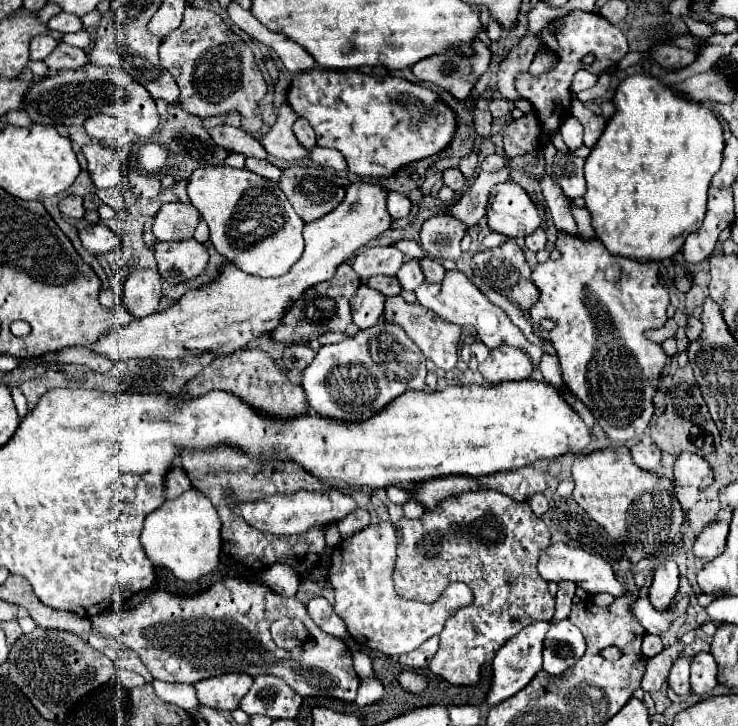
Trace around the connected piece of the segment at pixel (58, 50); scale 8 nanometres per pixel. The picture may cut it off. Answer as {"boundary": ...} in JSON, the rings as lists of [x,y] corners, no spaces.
{"boundary":[[[59,43],[51,55],[45,57],[45,65],[49,67],[51,73],[61,71],[61,69],[79,69],[83,65],[87,65],[87,53],[83,49],[71,47],[67,43]]]}

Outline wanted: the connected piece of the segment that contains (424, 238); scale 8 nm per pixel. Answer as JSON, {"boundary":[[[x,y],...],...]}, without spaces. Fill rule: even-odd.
{"boundary":[[[435,215],[427,219],[419,233],[419,245],[435,259],[453,259],[461,257],[461,239],[467,227],[447,215]]]}

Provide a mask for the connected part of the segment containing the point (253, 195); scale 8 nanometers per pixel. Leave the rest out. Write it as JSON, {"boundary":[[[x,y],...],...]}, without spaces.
{"boundary":[[[227,165],[203,167],[191,173],[187,193],[191,203],[197,207],[197,211],[209,225],[209,239],[213,247],[241,271],[247,271],[257,277],[279,277],[279,275],[285,275],[291,269],[291,265],[301,257],[303,253],[301,231],[305,223],[293,211],[291,203],[287,201],[287,197],[283,195],[283,191],[275,181],[259,177],[247,169],[233,169]]]}

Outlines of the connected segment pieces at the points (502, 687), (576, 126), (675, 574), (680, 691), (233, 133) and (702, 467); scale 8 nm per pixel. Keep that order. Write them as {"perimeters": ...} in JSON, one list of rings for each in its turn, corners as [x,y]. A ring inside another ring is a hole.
{"perimeters":[[[[533,623],[529,627],[525,627],[517,637],[509,639],[505,643],[505,647],[501,647],[493,659],[493,681],[491,681],[491,689],[485,697],[489,707],[499,705],[501,701],[513,697],[517,691],[521,691],[533,677],[537,671],[541,671],[541,647],[543,647],[543,637],[549,629],[549,623]]],[[[569,117],[563,125],[561,125],[561,131],[563,135],[563,141],[567,143],[569,149],[577,149],[583,145],[583,125],[575,119],[575,117]]],[[[665,561],[653,575],[653,583],[649,589],[649,601],[657,611],[669,609],[671,601],[677,595],[679,587],[679,569],[675,561]]],[[[689,657],[687,659],[679,659],[679,661],[673,663],[667,683],[675,691],[675,695],[687,695],[691,691],[691,683],[689,683]]],[[[219,125],[213,127],[209,131],[209,135],[213,137],[213,141],[221,147],[225,147],[227,151],[235,151],[235,153],[243,153],[245,157],[257,157],[257,159],[267,159],[267,151],[265,147],[259,143],[259,139],[255,139],[251,133],[231,127],[231,125]]],[[[681,453],[679,459],[675,461],[673,473],[679,485],[693,485],[693,487],[705,489],[713,483],[713,471],[709,463],[705,463],[705,459],[701,459],[699,455]]]]}

